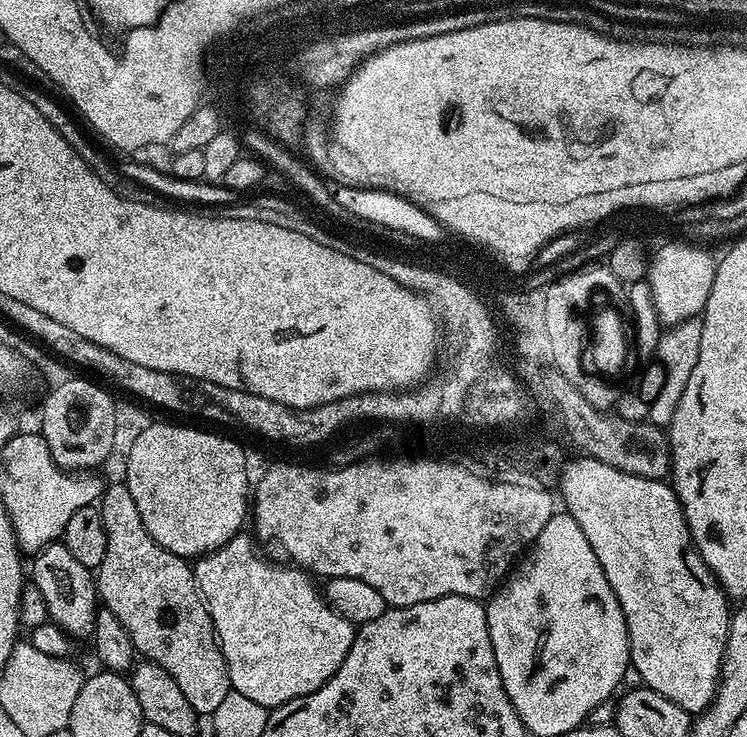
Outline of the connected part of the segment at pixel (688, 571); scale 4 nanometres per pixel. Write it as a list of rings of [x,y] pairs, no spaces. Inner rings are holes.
[[[577,455],[577,460],[572,460],[568,465],[563,465],[559,473],[558,491],[564,499],[563,507],[582,526],[582,534],[590,541],[594,549],[594,555],[598,562],[602,562],[602,570],[606,574],[606,582],[610,582],[610,590],[614,590],[614,598],[622,606],[622,614],[626,618],[626,634],[628,635],[628,659],[633,673],[640,675],[639,683],[645,688],[662,694],[662,698],[670,698],[674,706],[682,706],[689,714],[699,714],[708,707],[716,698],[716,688],[720,685],[720,667],[724,661],[724,654],[728,647],[728,626],[730,623],[729,597],[716,580],[716,576],[710,570],[710,566],[702,558],[700,551],[693,546],[690,526],[686,522],[686,514],[680,505],[680,499],[676,497],[676,491],[672,489],[671,483],[664,480],[651,480],[634,474],[626,474],[614,466],[606,466],[606,462],[598,462],[592,456]]]

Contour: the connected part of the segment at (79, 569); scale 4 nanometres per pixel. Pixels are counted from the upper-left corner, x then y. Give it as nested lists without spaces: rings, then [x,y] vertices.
[[[62,542],[47,544],[42,551],[35,553],[31,560],[30,580],[38,586],[38,590],[42,590],[42,598],[46,598],[49,621],[73,638],[91,637],[98,611],[98,593],[93,569],[82,566],[82,562],[71,556],[70,550],[66,550]]]

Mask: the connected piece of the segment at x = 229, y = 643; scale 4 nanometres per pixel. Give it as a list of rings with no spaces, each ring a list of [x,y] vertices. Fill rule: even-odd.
[[[236,536],[226,542],[226,546],[195,561],[196,589],[208,606],[232,683],[231,691],[246,694],[246,698],[258,702],[258,706],[271,710],[321,688],[336,673],[338,666],[342,666],[356,637],[356,628],[325,602],[321,589],[315,584],[317,581],[309,573],[284,562],[271,564],[263,560],[256,553],[257,541],[248,536]]]

